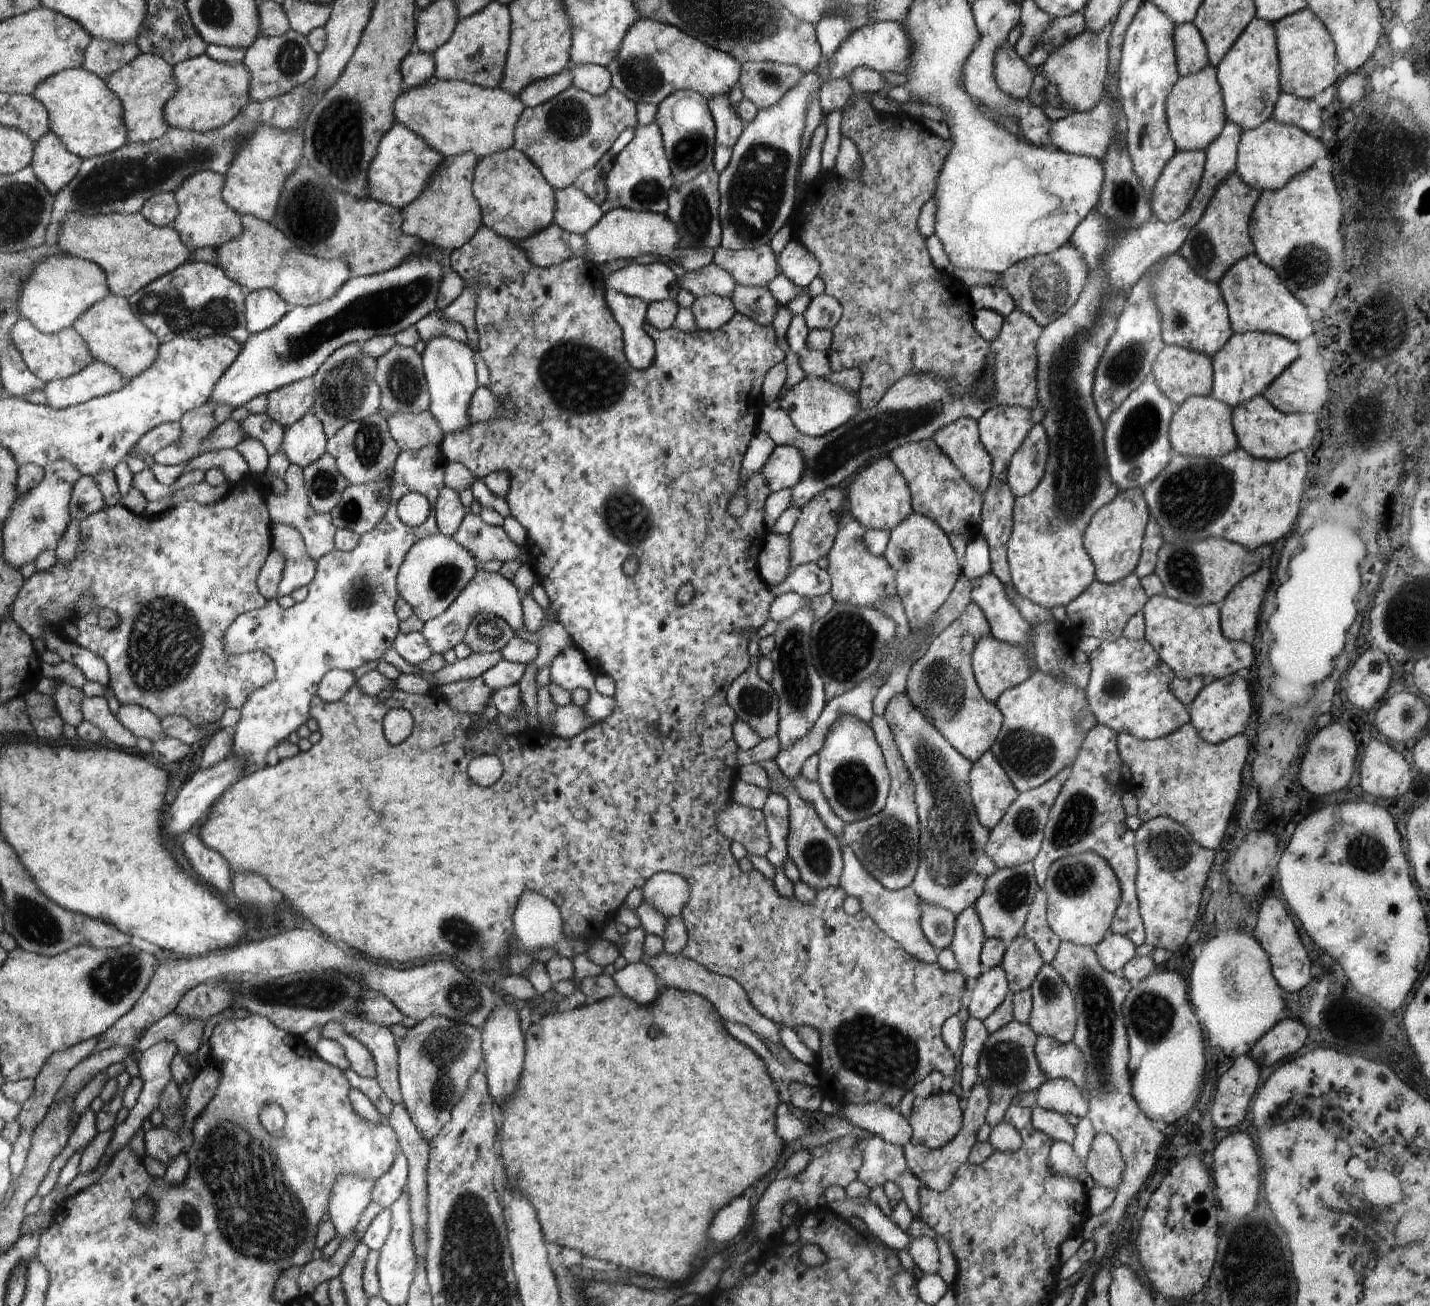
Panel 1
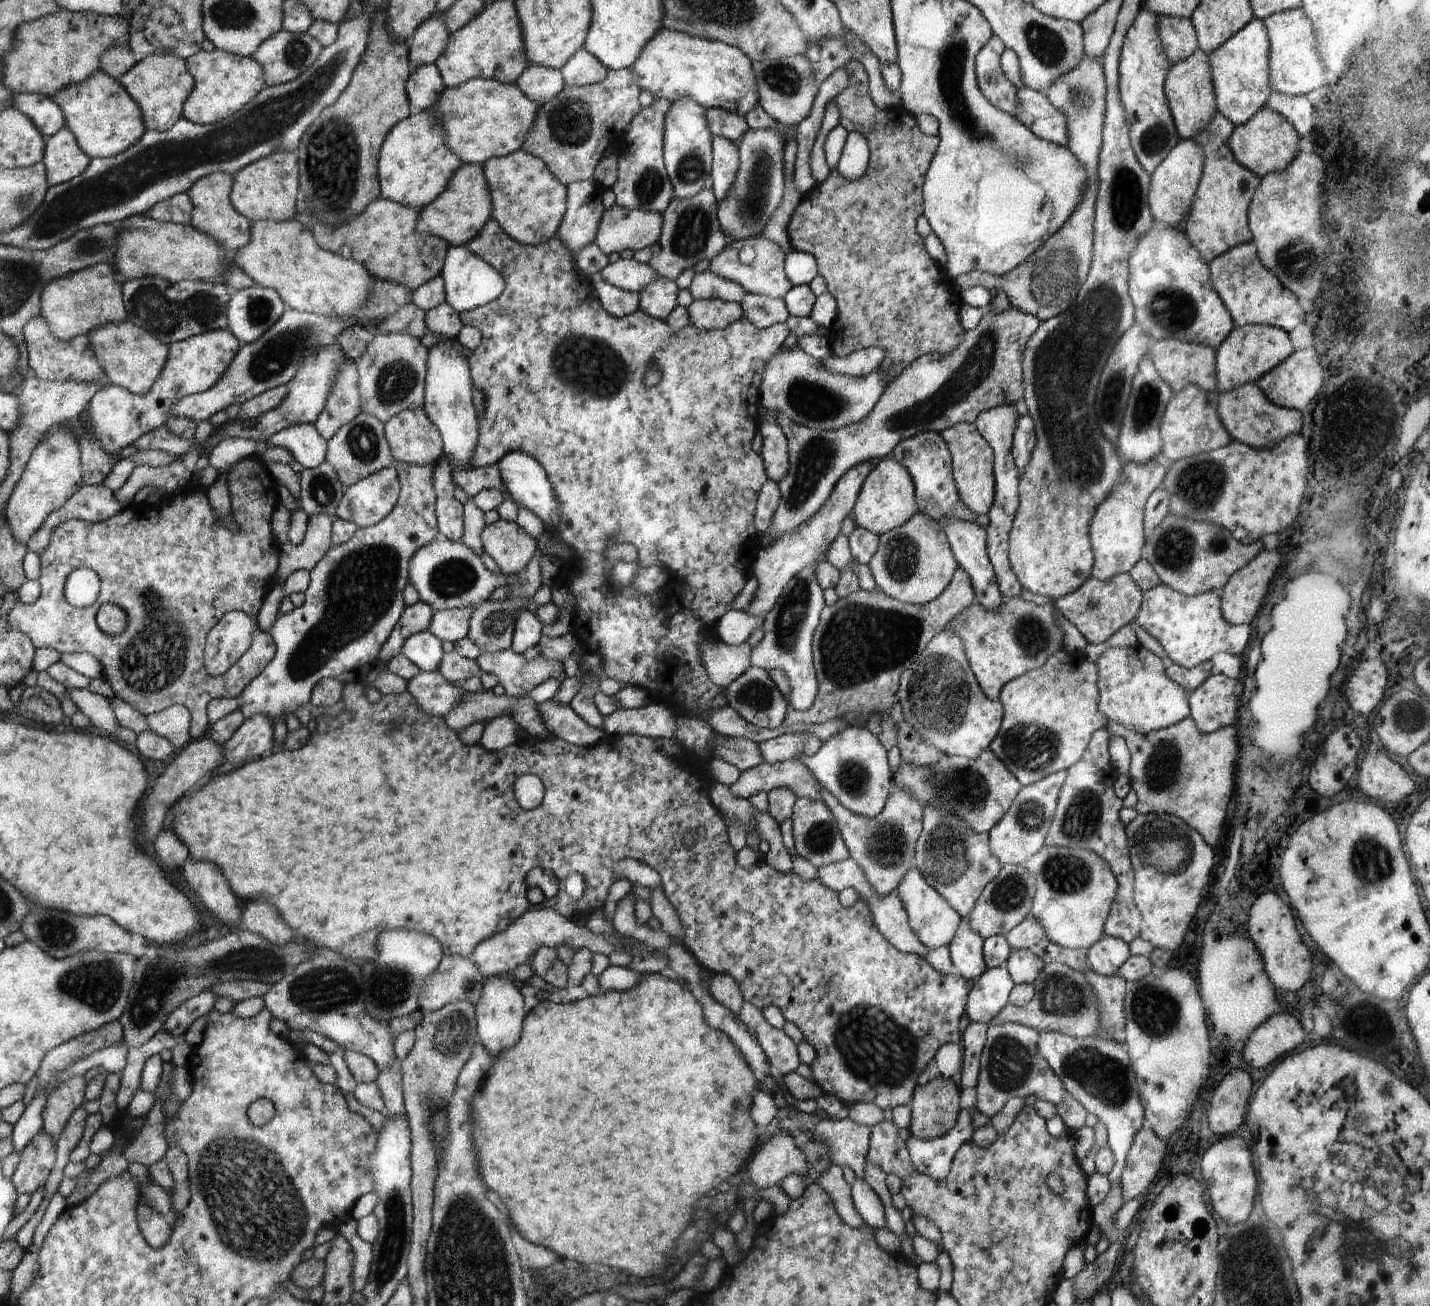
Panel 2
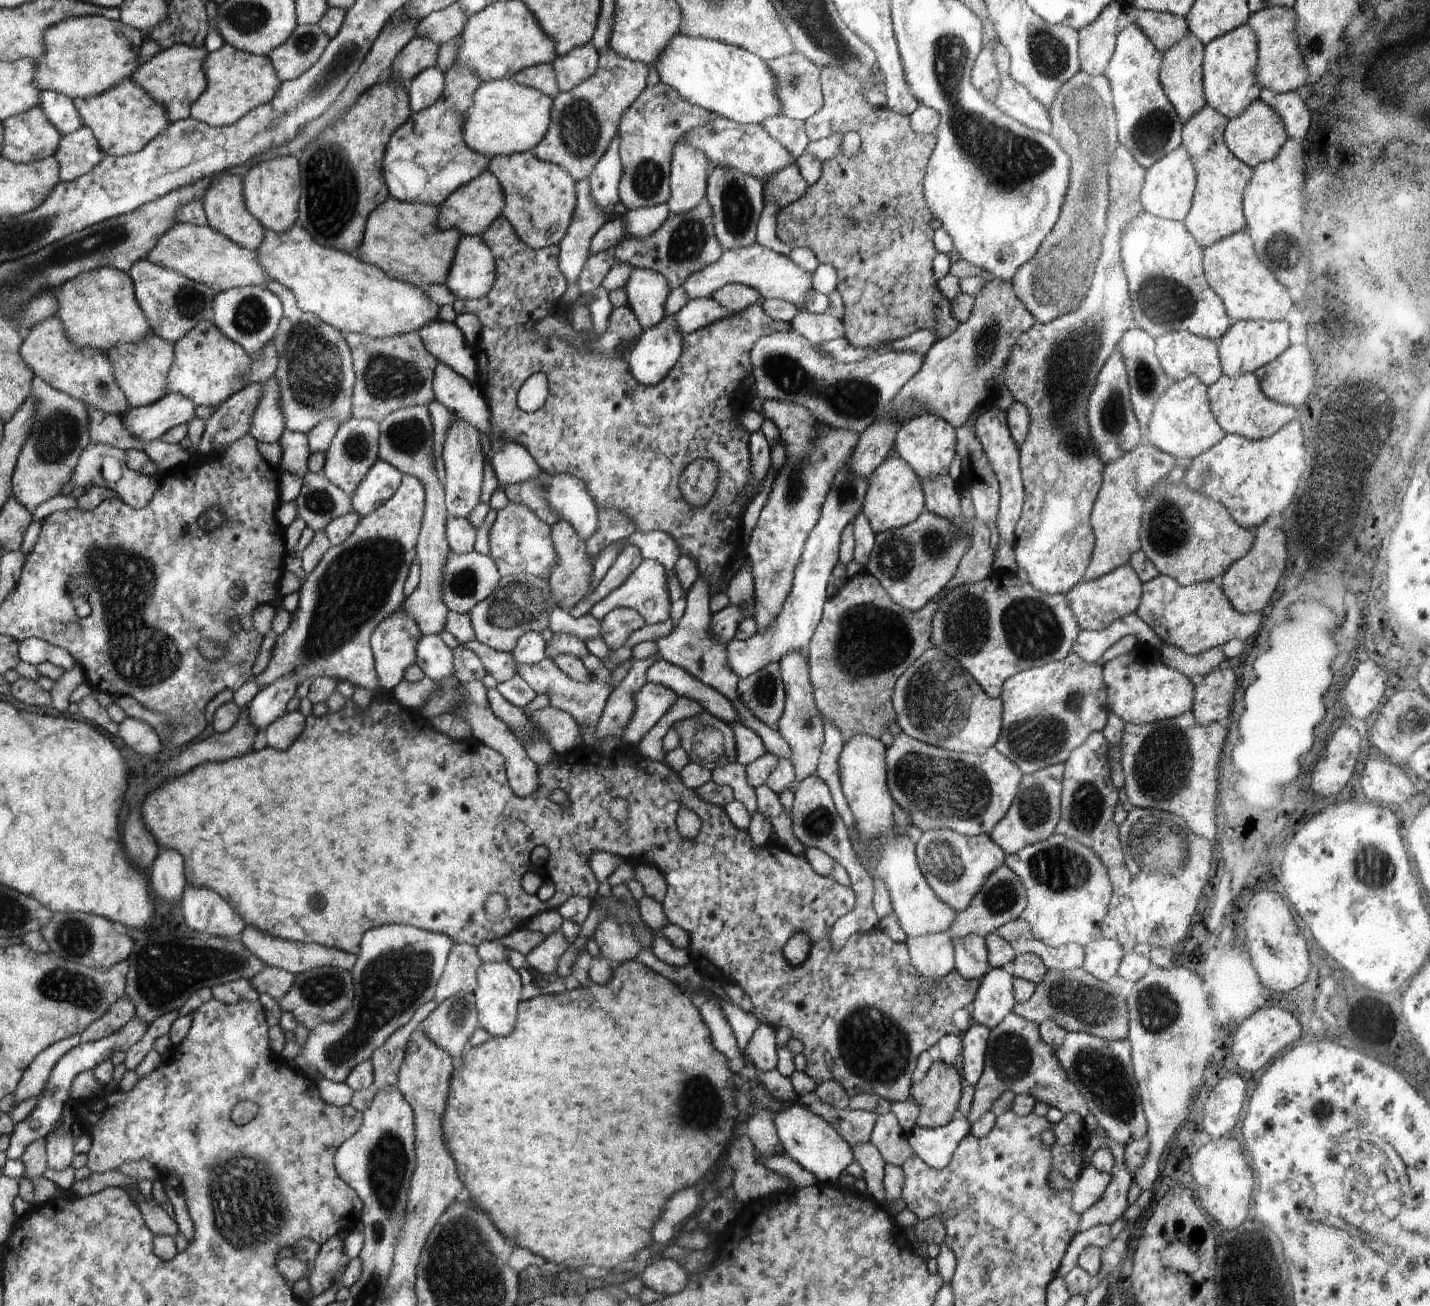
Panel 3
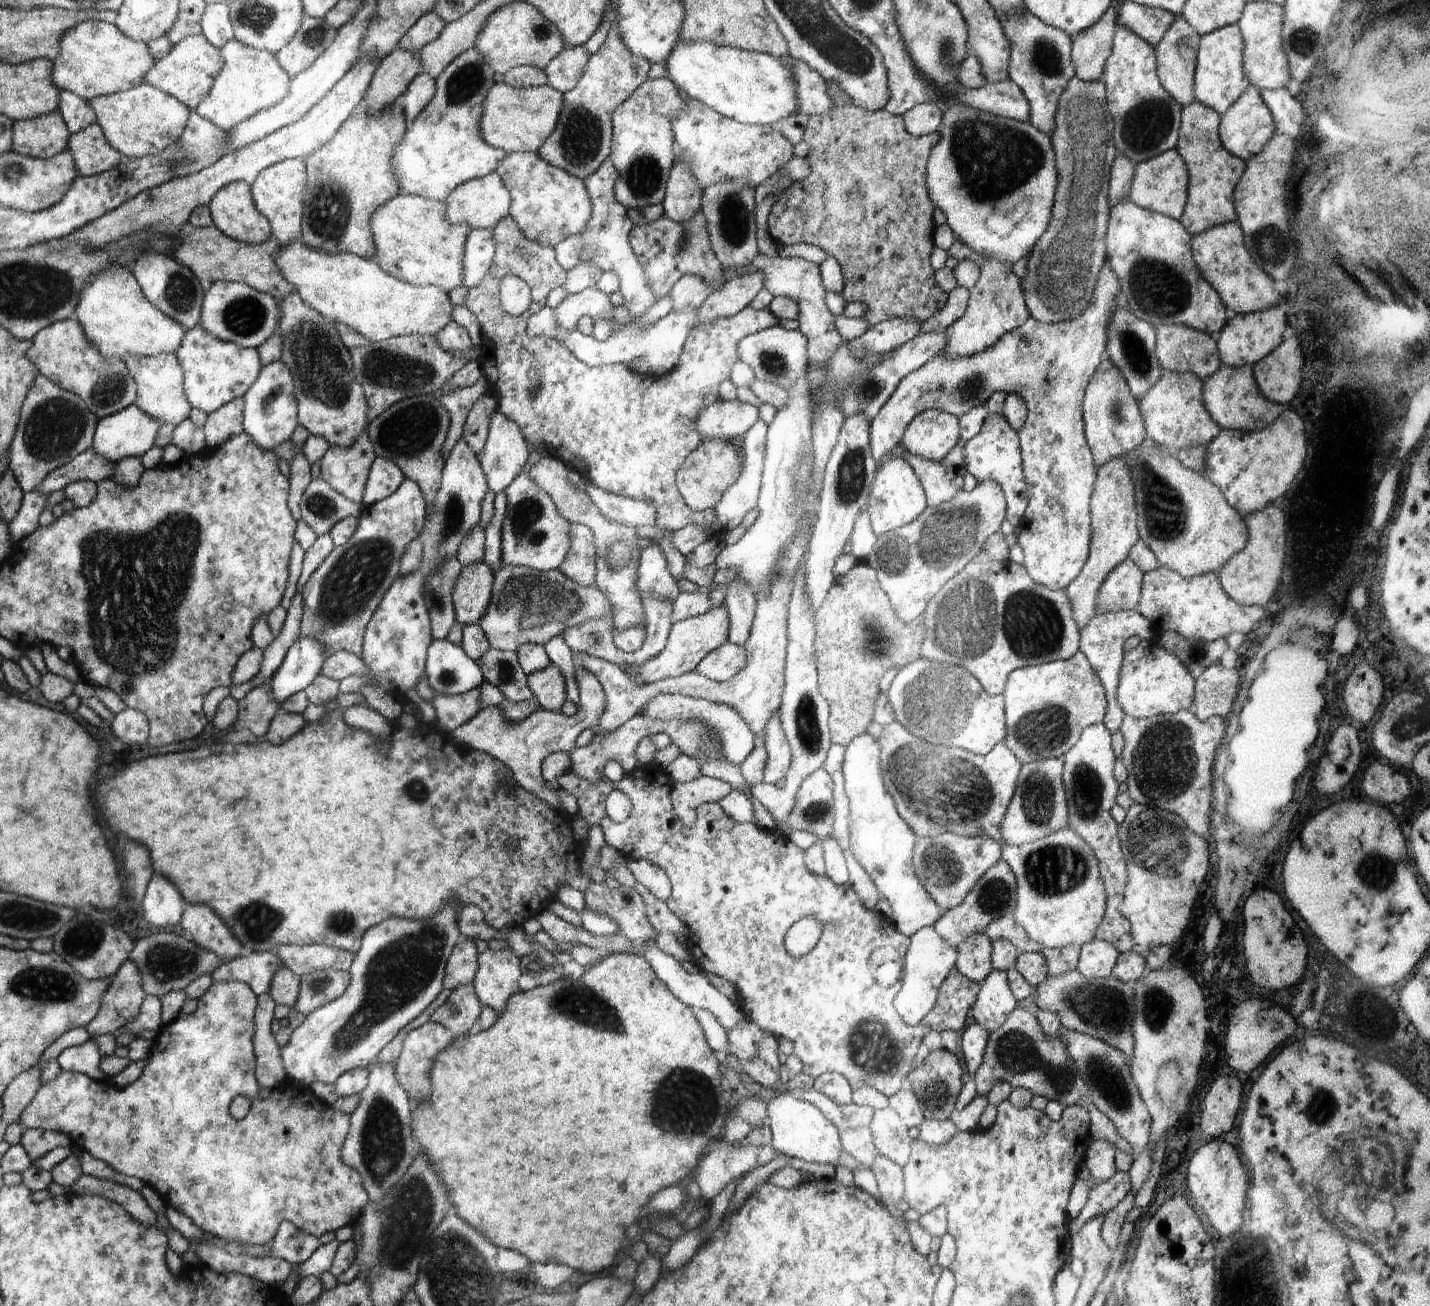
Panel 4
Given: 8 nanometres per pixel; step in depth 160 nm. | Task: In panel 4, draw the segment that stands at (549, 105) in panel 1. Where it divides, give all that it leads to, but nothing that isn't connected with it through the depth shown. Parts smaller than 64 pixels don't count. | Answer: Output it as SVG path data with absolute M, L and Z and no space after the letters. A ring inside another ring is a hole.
M617 12L614 16L604 44L598 52L590 54L590 62L582 78L565 94L558 126L538 150L545 161L583 180L590 178L611 156L611 144L614 142L612 115L616 108L650 78L652 62L630 51L619 31L621 18Z

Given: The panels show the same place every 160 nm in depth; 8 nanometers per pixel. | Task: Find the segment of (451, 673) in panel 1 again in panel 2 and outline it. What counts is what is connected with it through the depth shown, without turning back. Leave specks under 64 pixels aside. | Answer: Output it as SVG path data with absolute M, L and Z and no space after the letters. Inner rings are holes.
M514 650L481 653L476 664L482 673L495 674L507 697L526 697L539 684L561 675L563 662L538 656L527 661ZM510 716L496 717L486 724L479 743L490 752L502 751L507 746L516 743L519 728L516 719Z

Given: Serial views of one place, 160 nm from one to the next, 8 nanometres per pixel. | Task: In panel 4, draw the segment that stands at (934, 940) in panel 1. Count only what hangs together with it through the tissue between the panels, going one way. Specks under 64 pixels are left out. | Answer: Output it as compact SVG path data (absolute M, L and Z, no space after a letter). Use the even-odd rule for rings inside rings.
M868 732L855 736L845 747L843 775L849 800L849 849L864 867L880 895L890 903L891 921L898 932L911 937L922 927L934 926L945 910L928 894L913 863L917 836L900 818L886 790L880 768L881 748Z

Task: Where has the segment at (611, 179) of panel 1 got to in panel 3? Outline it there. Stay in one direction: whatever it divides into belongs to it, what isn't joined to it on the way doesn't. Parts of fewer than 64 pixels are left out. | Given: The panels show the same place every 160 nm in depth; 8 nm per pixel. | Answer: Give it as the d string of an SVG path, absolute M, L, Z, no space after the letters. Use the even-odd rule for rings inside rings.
M662 82L648 86L627 108L619 128L619 157L624 169L619 182L619 201L628 209L653 207L668 202L668 198L671 198L671 188L668 188L670 158L673 158L675 144L689 129L708 124L712 118L712 114L704 108L684 100L676 89Z

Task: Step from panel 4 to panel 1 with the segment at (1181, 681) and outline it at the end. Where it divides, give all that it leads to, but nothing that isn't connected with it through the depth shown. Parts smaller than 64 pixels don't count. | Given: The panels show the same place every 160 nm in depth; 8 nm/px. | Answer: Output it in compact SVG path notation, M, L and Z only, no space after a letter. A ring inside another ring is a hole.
M1120 637L1114 642L1102 641L1089 656L1090 678L1085 688L1089 709L1101 725L1115 730L1118 734L1128 733L1140 740L1154 740L1168 736L1190 722L1189 709L1170 690L1175 674L1158 656L1155 648L1144 638L1139 640Z

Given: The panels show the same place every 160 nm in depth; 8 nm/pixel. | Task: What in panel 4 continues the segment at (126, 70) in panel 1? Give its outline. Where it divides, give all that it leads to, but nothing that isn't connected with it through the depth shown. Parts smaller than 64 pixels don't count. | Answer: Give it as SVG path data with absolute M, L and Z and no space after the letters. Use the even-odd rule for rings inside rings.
M203 34L190 35L178 44L172 45L172 50L156 62L147 72L146 82L175 96L176 100L183 102L190 109L190 112L196 112L199 104L210 94L222 65L221 49L216 48Z

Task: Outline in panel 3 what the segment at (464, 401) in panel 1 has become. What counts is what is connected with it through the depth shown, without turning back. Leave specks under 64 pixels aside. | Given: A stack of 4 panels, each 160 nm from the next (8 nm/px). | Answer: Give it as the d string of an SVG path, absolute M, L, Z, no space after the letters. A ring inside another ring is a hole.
M464 235L446 282L456 299L481 299L493 287L495 260L481 235ZM450 410L451 421L443 443L442 460L446 470L447 514L466 518L479 504L479 496L487 475L487 454L483 452L480 430Z

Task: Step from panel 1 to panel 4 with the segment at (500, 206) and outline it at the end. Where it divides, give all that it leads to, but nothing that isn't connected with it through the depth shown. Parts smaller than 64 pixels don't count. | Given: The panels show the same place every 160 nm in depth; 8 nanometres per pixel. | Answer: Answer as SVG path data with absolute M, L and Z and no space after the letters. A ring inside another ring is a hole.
M511 152L495 171L511 191L510 215L528 240L555 246L586 228L591 218L591 199L583 179L551 165L538 152Z

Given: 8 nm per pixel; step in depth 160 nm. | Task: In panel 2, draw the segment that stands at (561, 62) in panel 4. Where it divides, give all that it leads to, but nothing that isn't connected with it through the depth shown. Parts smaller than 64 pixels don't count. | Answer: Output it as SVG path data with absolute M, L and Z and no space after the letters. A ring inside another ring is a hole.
M584 47L579 48L574 58L562 67L566 86L593 85L602 83L607 77L607 68Z

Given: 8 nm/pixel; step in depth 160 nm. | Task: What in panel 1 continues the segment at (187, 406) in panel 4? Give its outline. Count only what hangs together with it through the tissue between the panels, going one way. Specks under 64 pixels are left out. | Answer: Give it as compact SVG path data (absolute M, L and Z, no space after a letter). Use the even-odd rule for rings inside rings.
M108 294L106 298L92 304L72 327L87 341L94 360L112 365L129 379L148 370L159 354L159 337L139 319L127 297Z

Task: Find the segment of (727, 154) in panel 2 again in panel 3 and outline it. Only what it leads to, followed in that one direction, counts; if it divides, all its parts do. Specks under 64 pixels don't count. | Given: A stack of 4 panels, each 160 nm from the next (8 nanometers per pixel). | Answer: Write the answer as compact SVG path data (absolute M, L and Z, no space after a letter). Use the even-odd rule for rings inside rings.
M716 164L707 178L705 199L713 210L714 230L724 251L749 247L756 243L756 229L765 203L764 183L734 167Z

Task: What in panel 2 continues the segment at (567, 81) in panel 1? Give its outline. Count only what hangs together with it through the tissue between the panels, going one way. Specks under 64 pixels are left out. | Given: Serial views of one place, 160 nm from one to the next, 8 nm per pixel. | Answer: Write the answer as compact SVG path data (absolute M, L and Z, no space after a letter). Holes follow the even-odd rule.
M532 65L519 76L518 85L528 98L542 106L558 96L566 86L566 82L559 70Z

